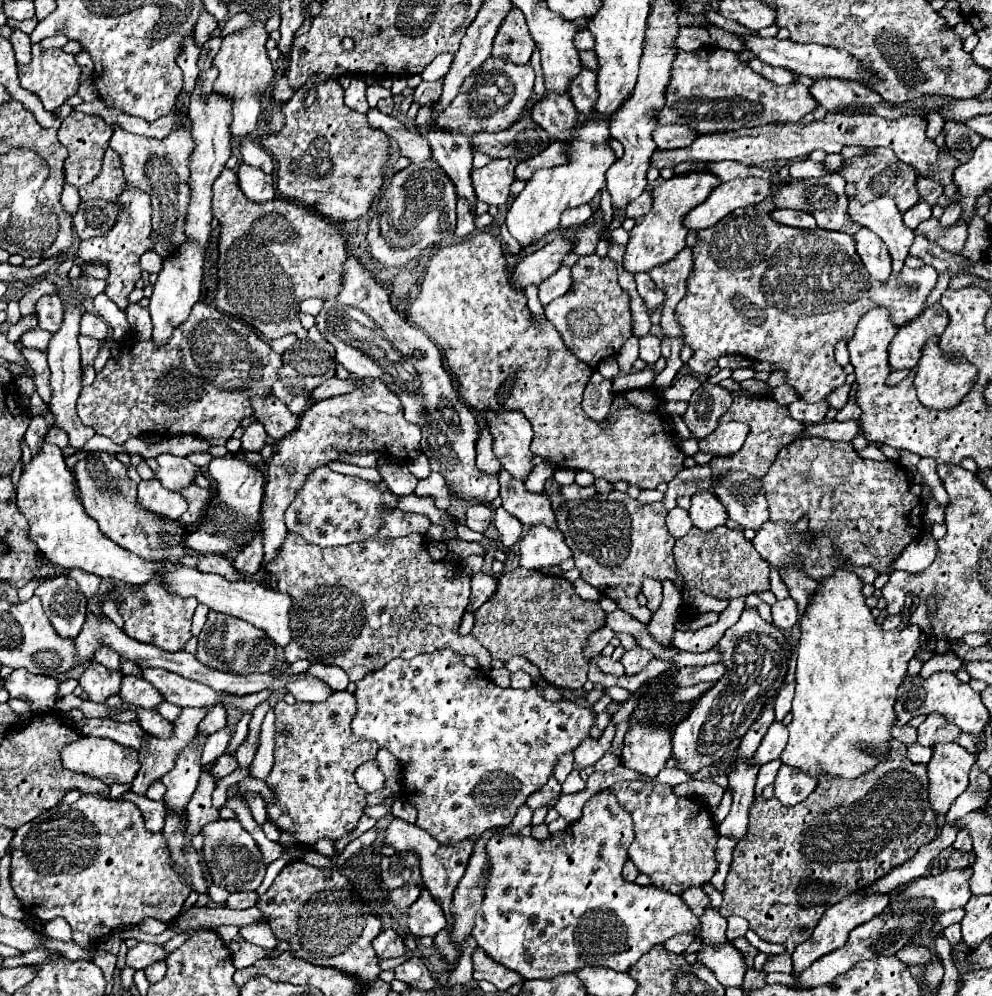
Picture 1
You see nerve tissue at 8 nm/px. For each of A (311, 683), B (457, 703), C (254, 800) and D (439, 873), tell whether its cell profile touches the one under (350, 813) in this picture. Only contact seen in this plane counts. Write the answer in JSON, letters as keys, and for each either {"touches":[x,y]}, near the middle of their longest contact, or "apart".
{"A":{"touches":[317,701]},"B":{"touches":[354,732]},"C":{"touches":[266,810]},"D":"apart"}

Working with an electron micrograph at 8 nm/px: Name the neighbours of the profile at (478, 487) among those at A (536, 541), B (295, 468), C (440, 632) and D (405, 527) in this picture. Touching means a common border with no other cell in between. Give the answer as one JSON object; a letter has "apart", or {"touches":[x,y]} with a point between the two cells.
{"A":"apart","B":{"touches":[402,406]},"C":"apart","D":"apart"}

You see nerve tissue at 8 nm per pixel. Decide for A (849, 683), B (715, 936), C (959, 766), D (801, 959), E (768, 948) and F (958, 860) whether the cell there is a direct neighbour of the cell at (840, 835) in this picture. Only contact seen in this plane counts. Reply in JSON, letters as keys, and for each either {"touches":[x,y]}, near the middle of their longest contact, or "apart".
{"A":{"touches":[864,772]},"B":{"touches":[722,915]},"C":{"touches":[927,793]},"D":{"touches":[818,923]},"E":{"touches":[770,942]},"F":"apart"}

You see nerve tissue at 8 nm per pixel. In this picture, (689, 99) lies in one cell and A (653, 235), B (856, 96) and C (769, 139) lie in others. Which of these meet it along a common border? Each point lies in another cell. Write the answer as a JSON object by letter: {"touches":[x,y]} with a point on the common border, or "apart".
{"A":"apart","B":{"touches":[812,96]},"C":{"touches":[747,127]}}

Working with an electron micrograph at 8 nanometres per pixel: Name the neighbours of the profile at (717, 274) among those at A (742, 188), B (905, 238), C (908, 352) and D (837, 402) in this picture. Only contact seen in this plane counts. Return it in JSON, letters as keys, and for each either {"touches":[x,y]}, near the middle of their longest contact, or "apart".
{"A":{"touches":[726,215]},"B":{"touches":[898,272]},"C":{"touches":[912,319]},"D":{"touches":[835,389]}}

